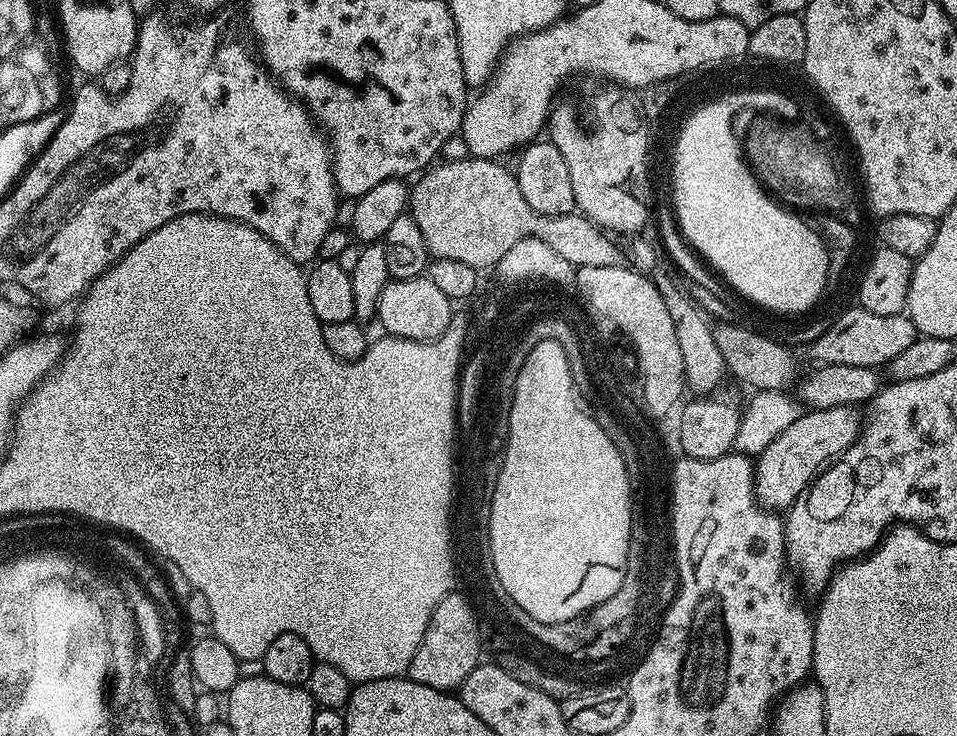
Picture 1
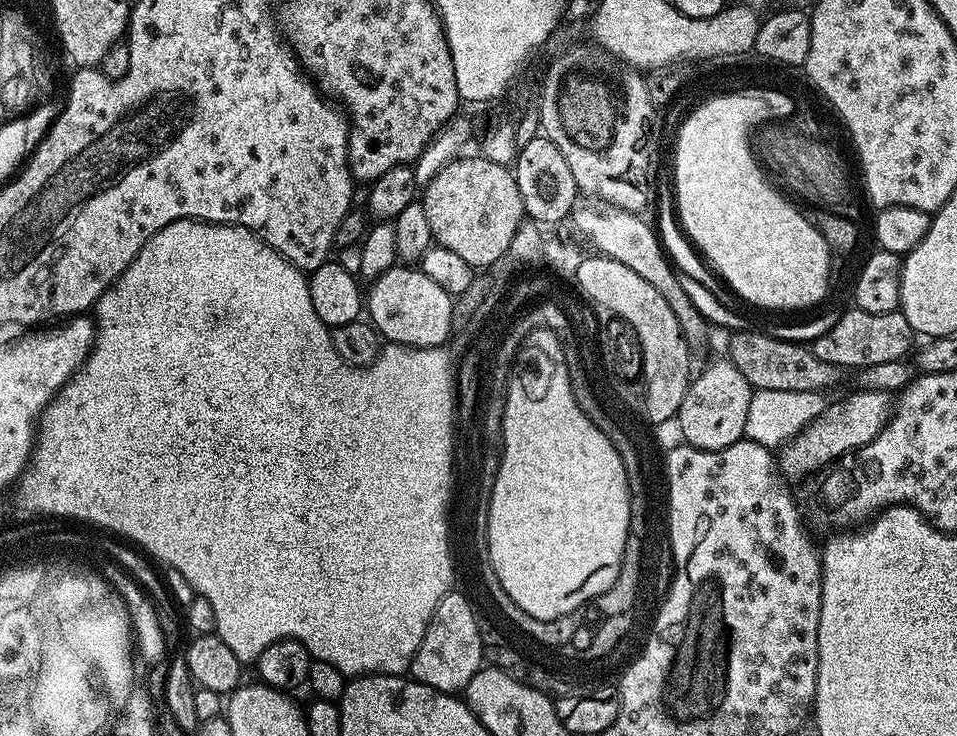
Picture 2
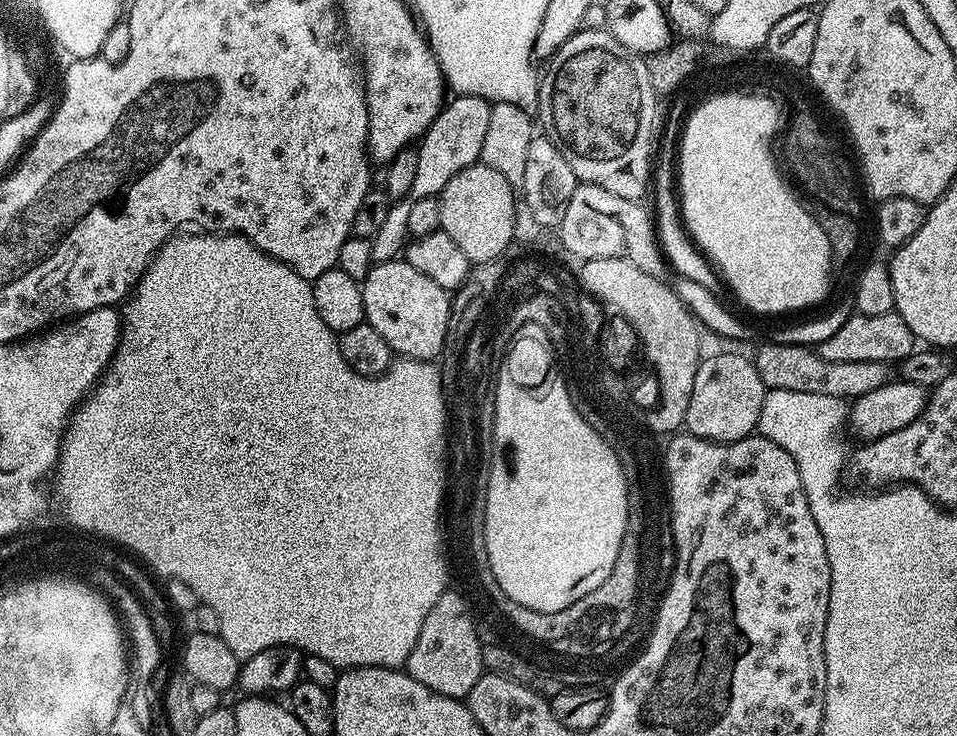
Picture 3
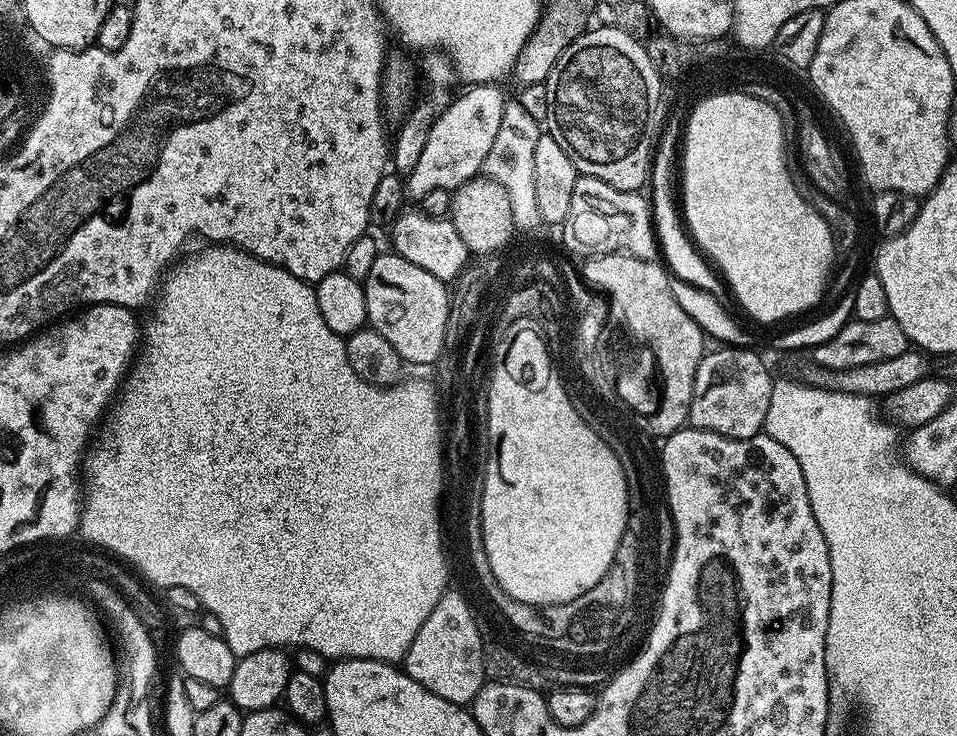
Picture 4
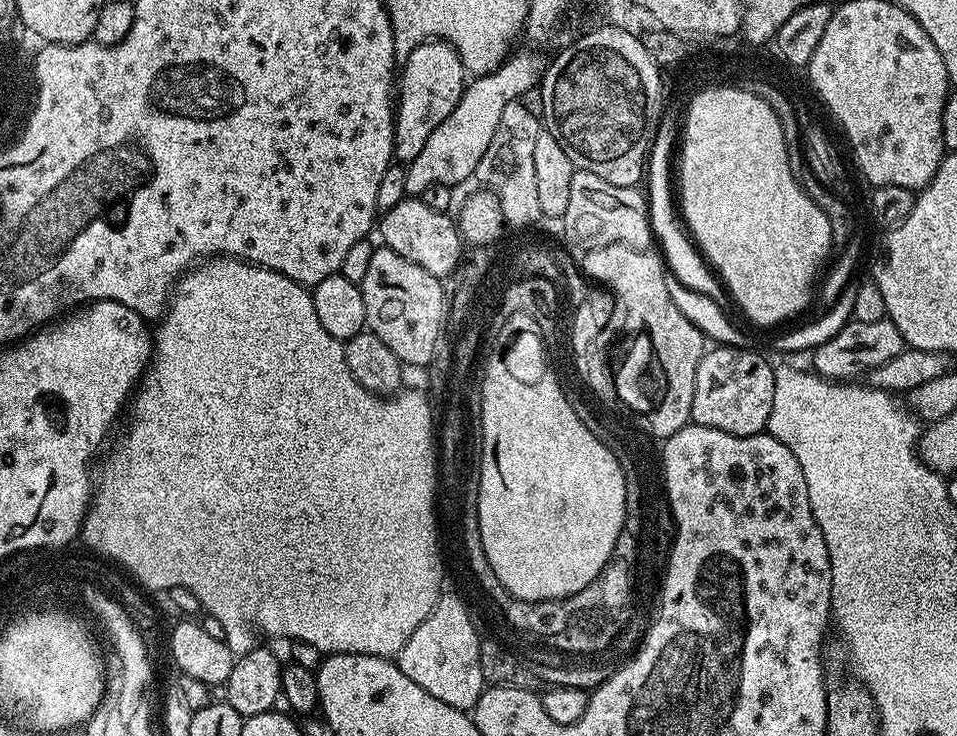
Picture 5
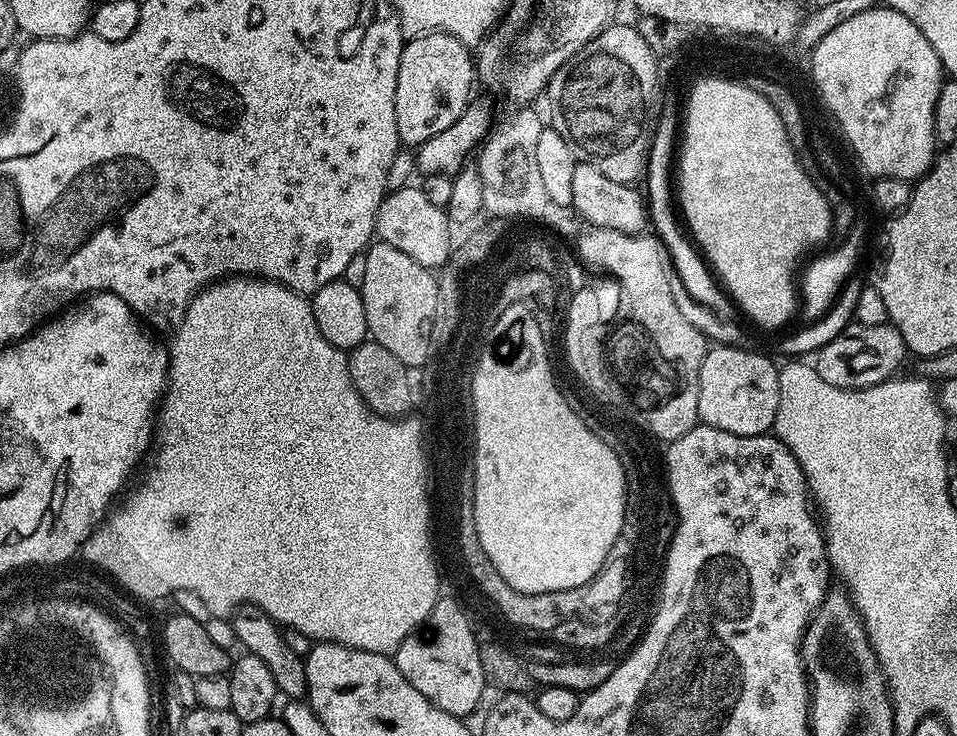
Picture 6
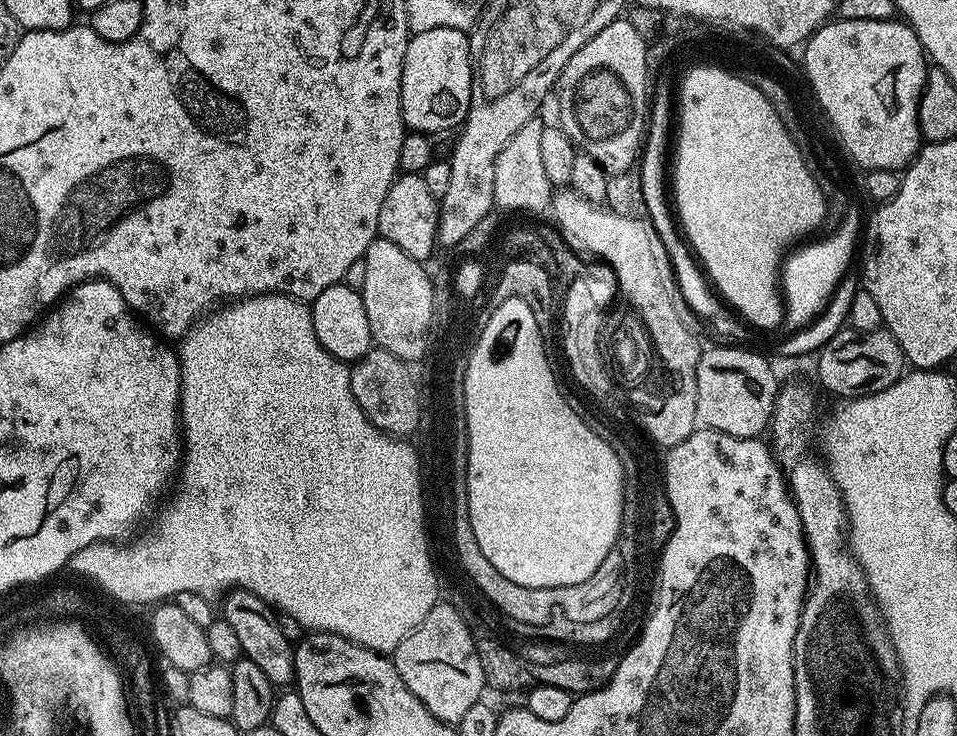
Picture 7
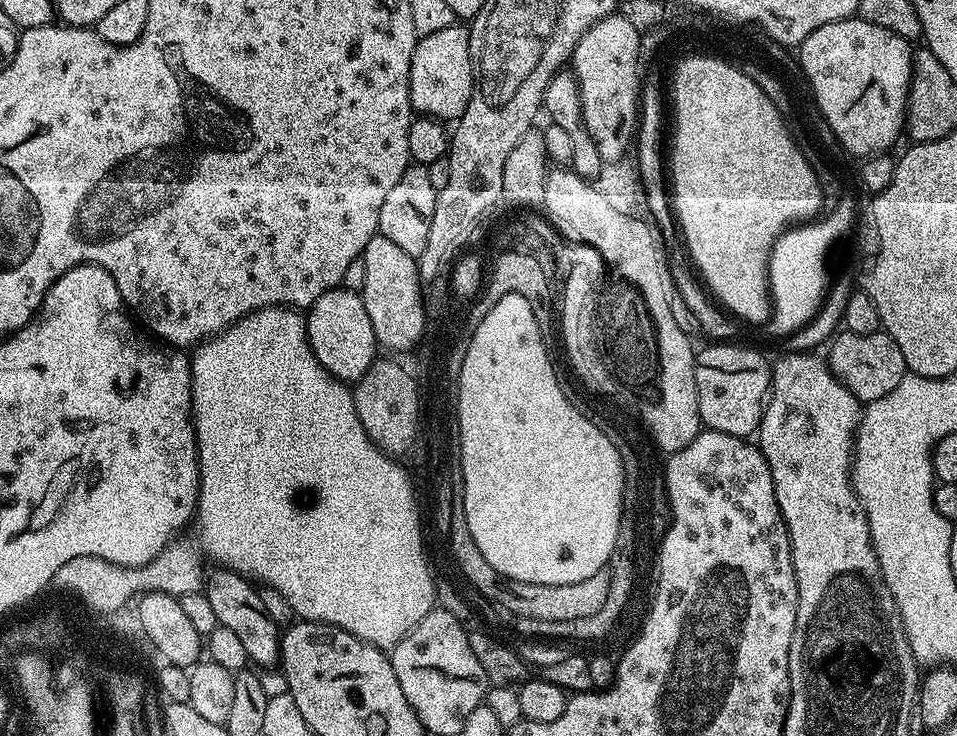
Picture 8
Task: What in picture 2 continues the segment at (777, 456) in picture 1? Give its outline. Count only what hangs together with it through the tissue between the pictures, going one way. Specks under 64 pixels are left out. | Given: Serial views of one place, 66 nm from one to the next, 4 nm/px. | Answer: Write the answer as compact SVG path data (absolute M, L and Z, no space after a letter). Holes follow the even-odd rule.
M864 388L855 391L841 400L834 401L833 404L831 401L824 412L818 414L818 418L811 420L797 436L779 449L778 471L781 477L789 481L800 480L803 476L818 471L819 468L827 469L833 462L839 461L841 456L857 452L862 446L878 438L878 434L892 417L893 393Z

